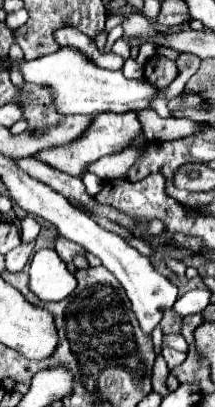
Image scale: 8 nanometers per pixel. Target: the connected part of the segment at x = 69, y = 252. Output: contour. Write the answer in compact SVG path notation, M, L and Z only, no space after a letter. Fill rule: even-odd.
M59 233L55 235L55 251L59 253L59 257L61 257L65 263L73 261L75 255L79 255L79 253L83 255L83 253L85 253L83 247L79 247L77 243L73 243L73 241L69 241L69 239L63 239Z

